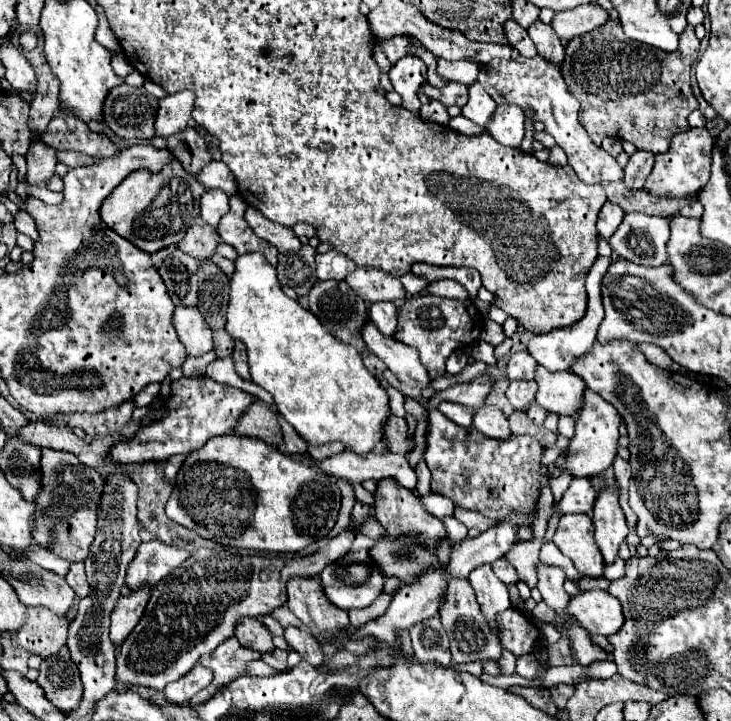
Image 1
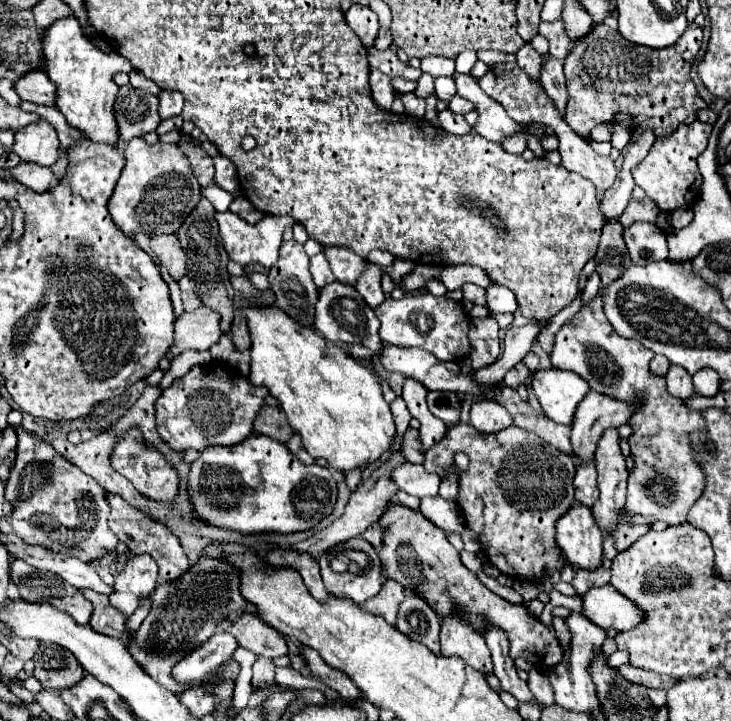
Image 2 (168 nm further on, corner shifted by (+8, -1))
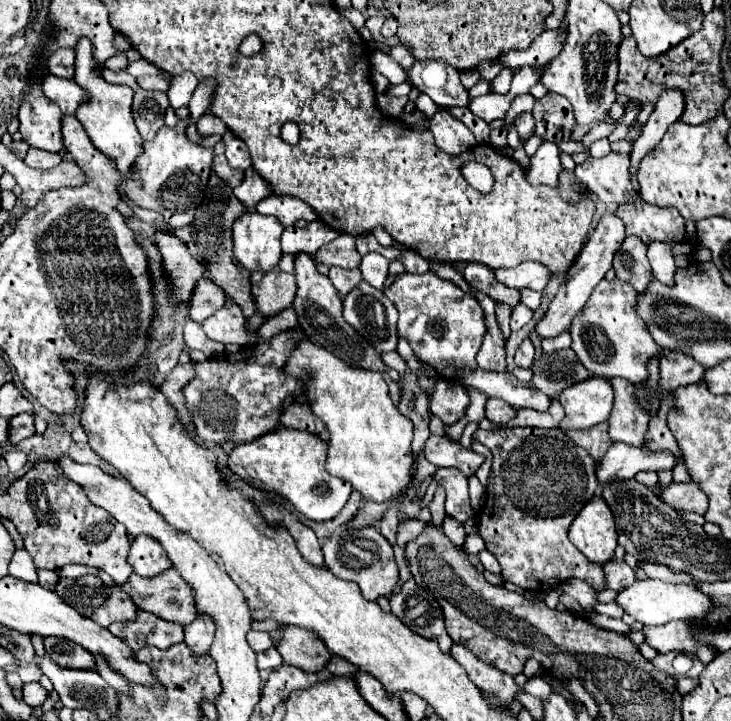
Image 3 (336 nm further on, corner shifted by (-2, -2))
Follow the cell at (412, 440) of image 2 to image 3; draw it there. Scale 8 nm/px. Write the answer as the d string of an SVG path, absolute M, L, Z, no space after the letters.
M429 436L425 442L425 458L435 466L459 468L463 476L475 474L475 470L483 464L483 456L473 450L465 450L459 442L453 442L447 436Z

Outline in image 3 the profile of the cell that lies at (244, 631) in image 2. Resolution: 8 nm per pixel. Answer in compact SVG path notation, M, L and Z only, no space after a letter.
M289 624L281 626L281 640L275 648L285 664L305 672L319 672L331 658L331 652L317 640L317 636L313 636L313 632Z

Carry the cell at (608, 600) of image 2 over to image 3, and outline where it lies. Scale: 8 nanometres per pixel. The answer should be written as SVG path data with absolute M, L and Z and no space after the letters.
M635 580L629 588L623 588L615 602L623 608L625 614L633 616L645 626L663 626L671 620L699 620L703 612L711 608L711 600L699 592L695 586L687 584L663 584L661 580Z

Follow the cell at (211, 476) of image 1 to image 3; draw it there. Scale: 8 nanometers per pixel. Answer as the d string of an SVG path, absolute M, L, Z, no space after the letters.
M277 428L267 436L261 436L259 440L235 446L229 452L227 468L253 488L281 496L305 518L323 522L335 518L341 512L353 490L351 484L331 476L325 470L325 456L327 444L321 442L315 434L291 428Z

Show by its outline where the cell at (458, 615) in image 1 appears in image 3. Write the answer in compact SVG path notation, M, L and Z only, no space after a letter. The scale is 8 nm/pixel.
M453 644L451 656L455 656L455 660L471 676L473 684L479 686L483 692L495 694L503 704L509 704L513 700L513 694L519 688L511 676L497 668L491 668L491 664L483 664L483 660L479 660L469 648L463 648L463 644Z

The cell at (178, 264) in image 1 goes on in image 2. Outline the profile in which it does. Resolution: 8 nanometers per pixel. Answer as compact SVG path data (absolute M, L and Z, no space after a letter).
M184 275L183 279L180 279L178 282L181 288L184 310L186 312L192 312L193 309L197 309L201 305L200 299L197 299L197 295L194 290L190 288L189 283L191 283L191 279L189 279L187 275Z

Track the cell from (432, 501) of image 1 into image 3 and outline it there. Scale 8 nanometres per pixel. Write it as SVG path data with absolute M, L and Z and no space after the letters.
M445 516L445 520L443 520L443 532L445 532L445 536L447 536L455 546L463 546L467 532L465 532L465 528L463 528L461 522L453 520L451 516Z

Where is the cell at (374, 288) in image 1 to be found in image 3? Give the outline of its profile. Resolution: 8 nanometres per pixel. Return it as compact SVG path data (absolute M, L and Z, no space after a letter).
M339 234L335 240L321 246L313 254L313 258L315 262L323 262L327 266L339 266L339 268L351 270L351 268L359 268L361 254L355 248L355 236Z

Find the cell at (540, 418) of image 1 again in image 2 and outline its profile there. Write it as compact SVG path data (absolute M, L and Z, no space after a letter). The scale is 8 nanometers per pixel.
M517 363L515 367L511 367L507 373L505 373L505 385L511 387L511 389L517 389L519 383L525 383L529 375L529 369L525 367L525 363Z

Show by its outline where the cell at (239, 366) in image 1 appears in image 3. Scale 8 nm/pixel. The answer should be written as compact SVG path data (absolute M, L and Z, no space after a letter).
M279 268L267 272L259 284L251 286L257 312L265 318L275 318L285 308L291 308L295 288L297 286L293 274L285 274Z

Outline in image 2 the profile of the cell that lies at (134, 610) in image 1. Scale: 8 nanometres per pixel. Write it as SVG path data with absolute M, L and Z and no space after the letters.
M131 555L121 571L115 575L115 595L111 603L127 617L137 609L141 595L151 595L157 589L157 563L151 555Z

